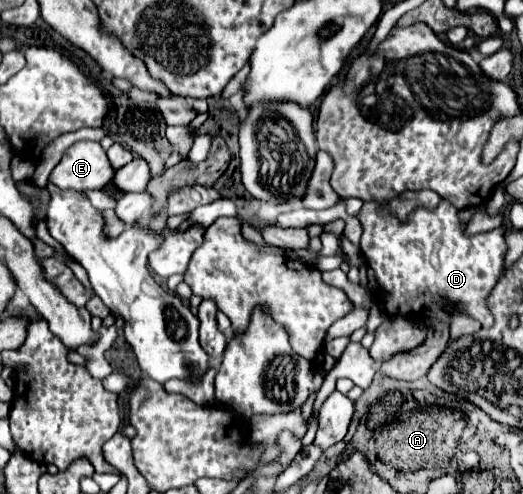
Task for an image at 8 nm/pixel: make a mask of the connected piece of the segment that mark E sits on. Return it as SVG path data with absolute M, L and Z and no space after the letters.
M77 141L51 171L49 181L59 189L103 189L111 183L115 171L109 165L103 147L97 141Z

